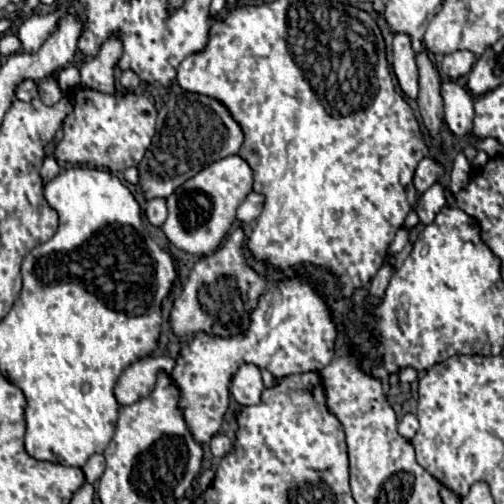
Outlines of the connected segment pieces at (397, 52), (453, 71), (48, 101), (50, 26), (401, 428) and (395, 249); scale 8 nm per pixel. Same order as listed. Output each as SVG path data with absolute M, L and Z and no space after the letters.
M402 32L394 34L394 60L392 60L392 68L394 74L398 78L398 84L402 88L402 92L408 98L416 98L418 96L418 68L416 68L416 60L414 60L414 50L410 44L410 38Z
M458 50L454 54L446 54L442 60L442 72L446 72L450 78L460 78L466 76L476 62L476 56L468 50Z
M48 76L44 80L38 80L38 96L40 100L46 104L46 106L54 106L56 102L60 102L60 98L64 96L60 86L58 86L58 80L56 76Z
M58 8L56 12L52 12L52 14L48 14L48 16L38 16L38 14L34 14L34 16L26 18L26 20L20 24L16 36L18 36L18 40L22 42L24 52L34 54L34 52L46 42L46 38L54 32L56 22L58 22L58 18L62 16L62 12L64 12L64 10Z
M406 414L406 416L400 420L400 424L398 424L398 432L400 432L404 438L408 438L408 440L412 440L412 436L416 434L416 430L418 430L418 420L416 420L414 414Z
M400 228L398 230L398 234L396 234L396 238L394 238L394 242L390 244L390 254L398 254L406 244L408 244L408 236L410 236L410 232L406 230L406 228Z

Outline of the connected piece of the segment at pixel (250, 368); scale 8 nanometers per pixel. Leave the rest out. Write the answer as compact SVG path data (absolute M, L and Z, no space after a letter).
M242 364L238 372L232 376L230 394L242 406L260 404L262 390L264 390L264 382L260 376L260 368L254 364Z

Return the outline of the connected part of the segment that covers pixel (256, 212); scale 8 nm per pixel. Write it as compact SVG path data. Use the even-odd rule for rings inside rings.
M250 192L246 196L246 200L240 204L236 216L238 216L240 222L248 222L250 224L250 222L254 222L260 216L262 206L264 206L264 196L258 194L258 192Z

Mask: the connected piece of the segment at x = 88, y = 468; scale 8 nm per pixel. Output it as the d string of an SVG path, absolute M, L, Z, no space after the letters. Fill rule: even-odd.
M94 454L94 456L86 462L86 466L84 466L82 470L84 470L84 474L86 474L86 482L94 484L94 482L102 476L102 472L104 472L104 456L102 456L102 454Z

